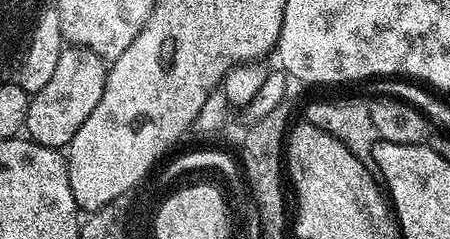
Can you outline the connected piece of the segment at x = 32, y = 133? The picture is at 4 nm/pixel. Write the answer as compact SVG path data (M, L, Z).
M64 46L50 81L28 100L24 122L27 138L43 147L67 148L74 133L82 129L82 121L86 121L86 117L98 109L98 101L102 101L102 89L106 89L107 76L106 61L98 57L98 53L85 47Z

